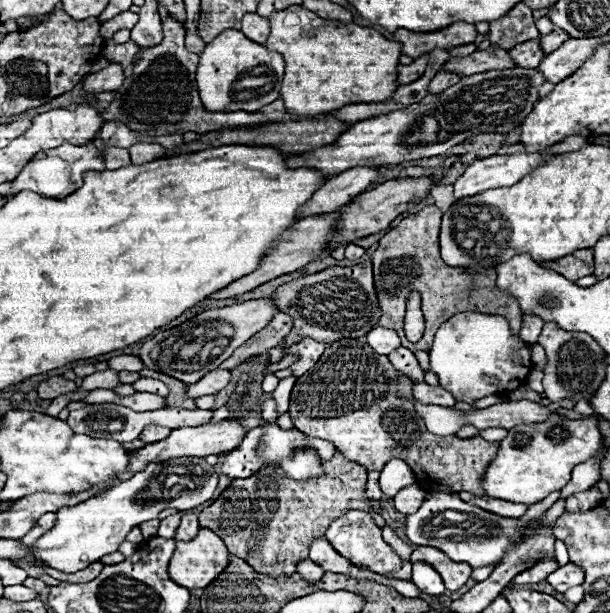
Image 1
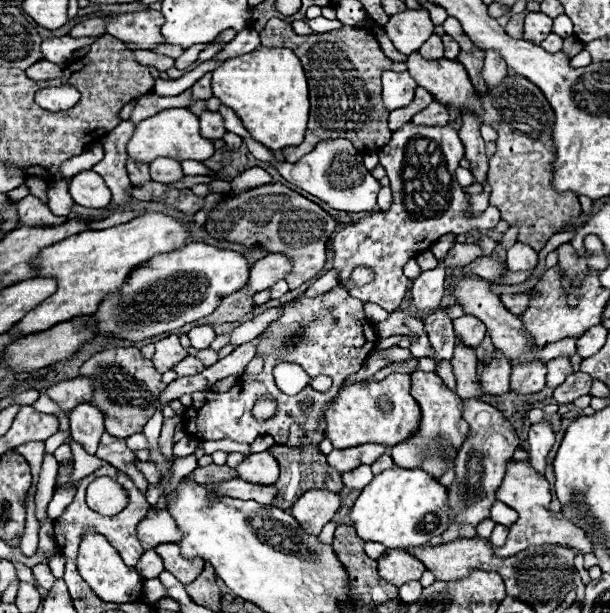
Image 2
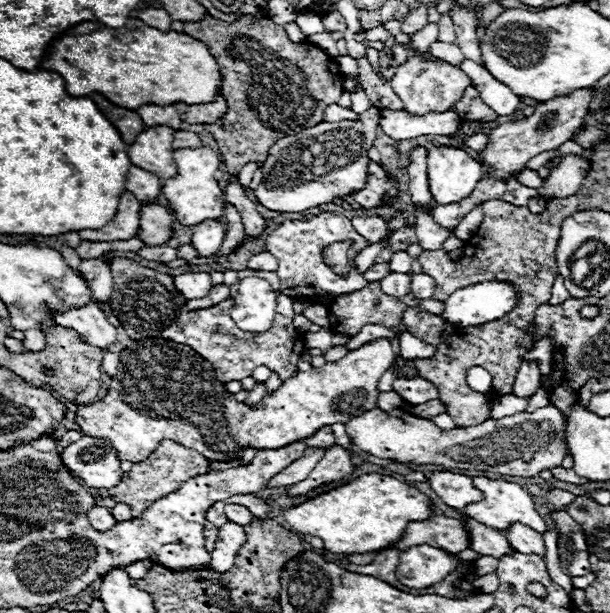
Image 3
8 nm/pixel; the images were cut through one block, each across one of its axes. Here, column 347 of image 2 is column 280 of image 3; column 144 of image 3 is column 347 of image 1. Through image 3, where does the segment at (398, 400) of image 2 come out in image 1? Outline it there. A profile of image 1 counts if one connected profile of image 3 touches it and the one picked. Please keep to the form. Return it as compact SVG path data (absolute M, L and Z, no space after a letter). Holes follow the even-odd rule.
M342 338L338 342L328 344L322 358L296 380L292 396L290 396L290 418L298 430L302 430L308 436L322 438L332 442L348 460L360 462L368 470L382 470L390 458L402 458L416 476L416 482L420 482L420 488L426 492L470 492L474 496L482 496L484 490L480 486L480 478L490 464L490 458L496 456L498 444L486 442L480 436L474 438L458 438L458 436L442 436L430 434L422 422L422 418L416 414L414 404L410 400L394 396L398 386L394 386L394 378L398 378L402 372L396 370L388 356L376 354L368 342L362 338Z

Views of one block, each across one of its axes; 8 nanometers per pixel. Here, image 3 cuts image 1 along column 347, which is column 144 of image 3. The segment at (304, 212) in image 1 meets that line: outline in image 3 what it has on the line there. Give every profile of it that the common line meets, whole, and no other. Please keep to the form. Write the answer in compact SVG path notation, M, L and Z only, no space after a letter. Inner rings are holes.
M132 166L126 180L126 190L132 192L138 202L142 204L154 204L158 194L162 192L160 178L156 174L150 174L146 170L140 170L138 166Z

